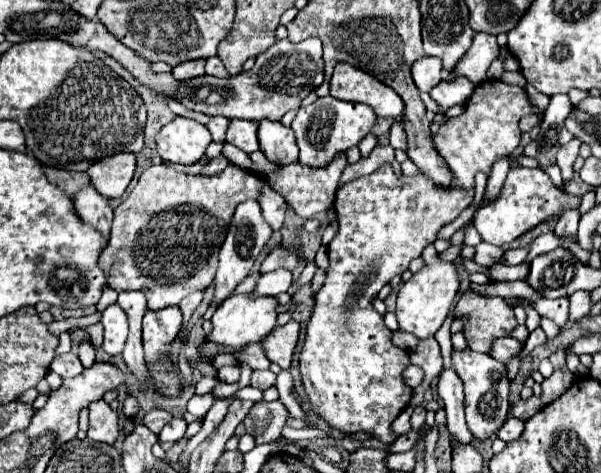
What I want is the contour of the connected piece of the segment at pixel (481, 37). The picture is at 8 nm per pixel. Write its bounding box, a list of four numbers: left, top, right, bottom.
[450,33,500,85]

